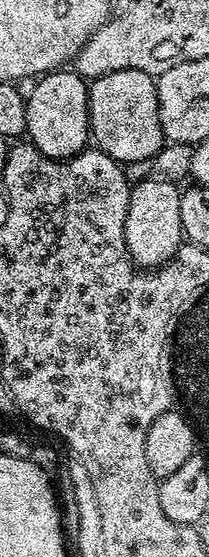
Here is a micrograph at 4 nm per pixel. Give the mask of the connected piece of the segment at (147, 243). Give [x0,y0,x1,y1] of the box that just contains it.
[125,179,183,269]

